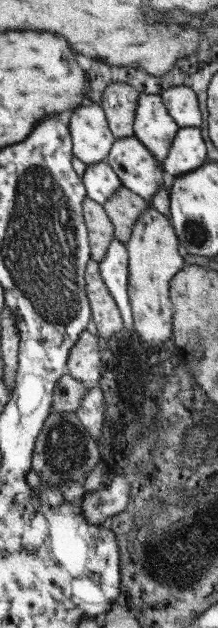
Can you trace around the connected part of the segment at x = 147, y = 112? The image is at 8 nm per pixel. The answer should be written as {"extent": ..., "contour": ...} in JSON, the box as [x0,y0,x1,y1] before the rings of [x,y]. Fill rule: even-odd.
{"extent":[134,93,180,162],"contour":[[[140,93],[135,118],[134,136],[163,162],[180,126],[172,119],[159,94]]]}

